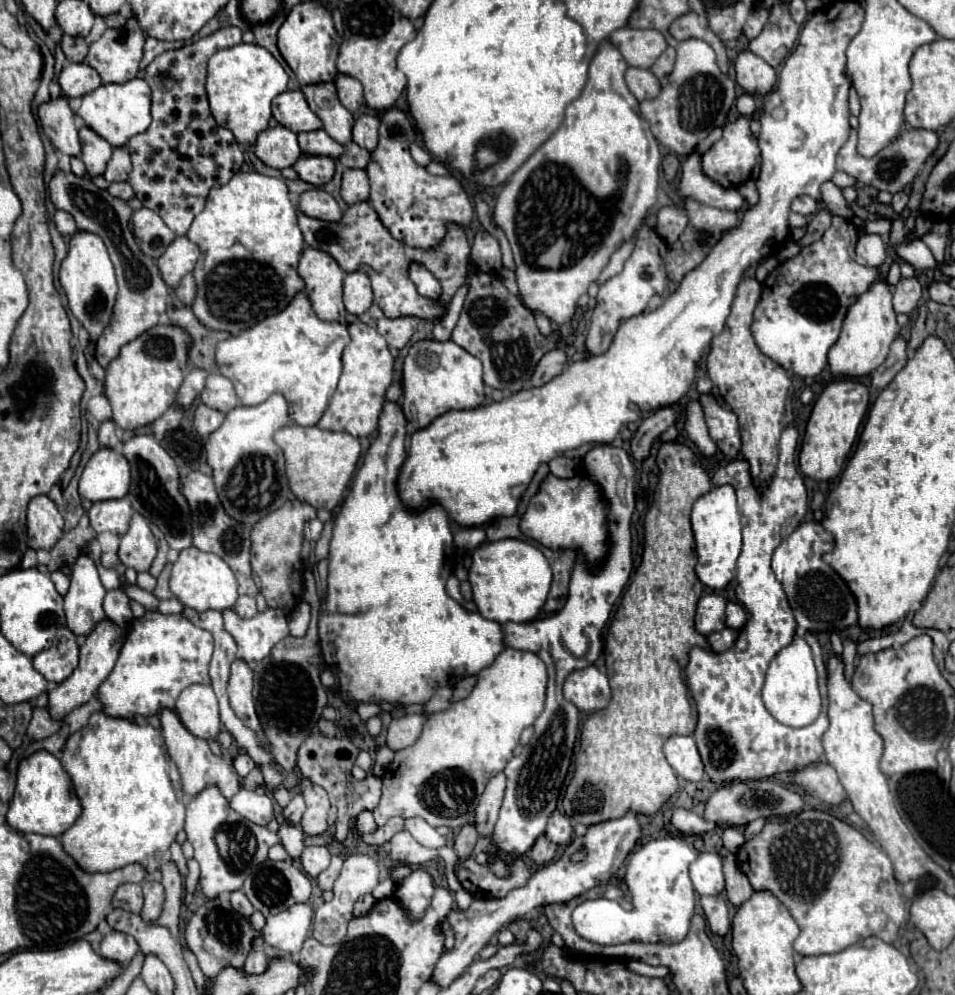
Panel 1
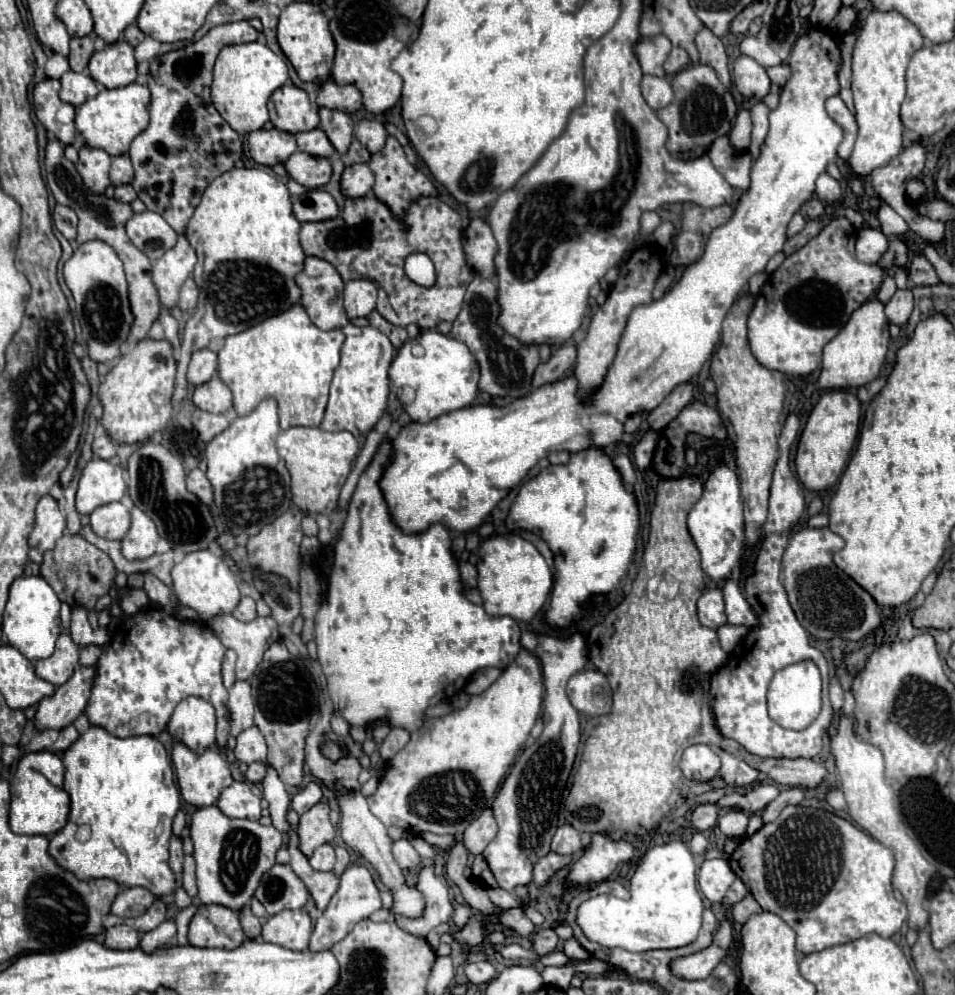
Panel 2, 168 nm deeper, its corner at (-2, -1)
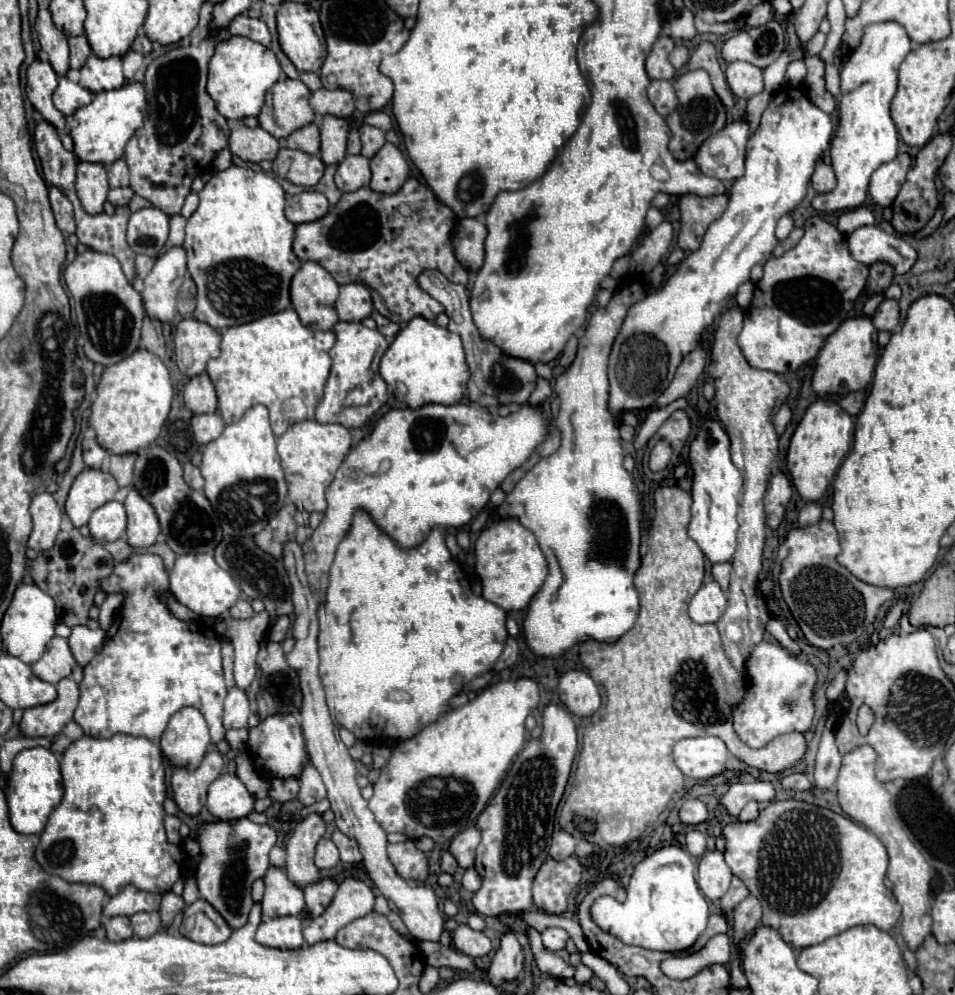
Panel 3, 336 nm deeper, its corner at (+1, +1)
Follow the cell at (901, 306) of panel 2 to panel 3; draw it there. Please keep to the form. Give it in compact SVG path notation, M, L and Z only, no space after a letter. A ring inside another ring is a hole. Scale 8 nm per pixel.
M882 300L872 316L872 324L876 326L876 330L892 332L898 326L898 322L900 322L898 302L896 300Z

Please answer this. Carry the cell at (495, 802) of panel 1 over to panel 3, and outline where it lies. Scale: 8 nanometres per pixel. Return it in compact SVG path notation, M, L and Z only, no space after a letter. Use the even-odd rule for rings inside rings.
M466 828L450 842L450 854L456 858L460 868L472 868L474 866L474 854L476 846L480 842L480 830L478 828Z

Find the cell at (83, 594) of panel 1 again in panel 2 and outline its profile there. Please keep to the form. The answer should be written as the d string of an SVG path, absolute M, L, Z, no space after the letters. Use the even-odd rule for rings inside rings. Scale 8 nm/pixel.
M75 606L71 610L71 638L77 646L85 646L85 644L97 644L103 646L109 638L107 632L95 632L89 624L89 610L85 606Z

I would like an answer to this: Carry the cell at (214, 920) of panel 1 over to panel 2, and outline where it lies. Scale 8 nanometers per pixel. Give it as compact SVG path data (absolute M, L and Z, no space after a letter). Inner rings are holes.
M201 906L189 924L189 944L235 950L245 942L237 912L227 906Z

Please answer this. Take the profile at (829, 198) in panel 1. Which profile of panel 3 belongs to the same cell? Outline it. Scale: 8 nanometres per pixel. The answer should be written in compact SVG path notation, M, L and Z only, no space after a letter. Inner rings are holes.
M818 162L816 170L812 174L812 188L822 194L822 192L830 192L834 186L836 186L836 178L834 178L832 166Z

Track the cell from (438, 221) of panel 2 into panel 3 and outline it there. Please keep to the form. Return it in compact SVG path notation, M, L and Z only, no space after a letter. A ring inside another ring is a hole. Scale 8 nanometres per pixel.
M410 176L404 182L402 190L398 190L394 194L380 194L370 188L360 188L356 192L342 194L338 204L334 208L330 208L330 212L324 218L296 226L292 250L300 258L300 262L312 260L312 262L320 264L322 268L326 268L338 284L358 282L358 284L372 286L372 290L376 290L382 296L384 304L392 312L394 322L408 322L414 316L424 316L426 320L434 320L440 312L444 312L444 306L440 302L436 302L430 294L420 290L420 286L416 284L416 276L426 268L436 268L450 282L468 284L468 272L458 264L458 260L452 252L450 236L452 236L454 222L456 222L454 212L448 206L440 204L426 184L422 184L418 178Z

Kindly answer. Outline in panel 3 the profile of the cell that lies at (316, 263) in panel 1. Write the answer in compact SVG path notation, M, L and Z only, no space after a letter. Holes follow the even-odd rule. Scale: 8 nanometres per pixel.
M304 262L290 284L290 300L300 322L312 330L332 330L338 322L334 302L338 298L336 280L320 264Z

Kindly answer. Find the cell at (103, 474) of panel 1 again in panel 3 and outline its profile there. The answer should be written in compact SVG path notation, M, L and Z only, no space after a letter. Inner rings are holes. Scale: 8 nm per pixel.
M86 468L80 472L70 488L68 500L66 500L66 514L72 520L76 528L88 524L92 512L100 508L102 504L110 502L116 494L118 486L112 474L100 472L100 470L90 470Z

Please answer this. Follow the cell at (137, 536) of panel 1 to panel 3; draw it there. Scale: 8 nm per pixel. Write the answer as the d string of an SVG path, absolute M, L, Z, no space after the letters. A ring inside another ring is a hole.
M130 488L124 508L128 514L128 544L138 548L152 546L160 534L160 522L152 504L136 488Z

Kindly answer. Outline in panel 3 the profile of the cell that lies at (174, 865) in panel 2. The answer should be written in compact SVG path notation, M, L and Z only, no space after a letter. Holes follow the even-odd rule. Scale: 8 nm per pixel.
M166 814L166 816L164 816L164 828L166 828L168 840L174 842L174 844L180 844L180 834L178 834L180 824L182 824L182 822L180 822L178 816L174 816L174 814Z

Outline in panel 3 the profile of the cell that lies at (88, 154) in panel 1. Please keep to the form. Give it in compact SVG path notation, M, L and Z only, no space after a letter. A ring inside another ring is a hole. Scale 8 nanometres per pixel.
M78 164L78 178L76 178L76 192L78 198L88 214L100 214L104 210L106 194L108 194L108 178L102 164Z

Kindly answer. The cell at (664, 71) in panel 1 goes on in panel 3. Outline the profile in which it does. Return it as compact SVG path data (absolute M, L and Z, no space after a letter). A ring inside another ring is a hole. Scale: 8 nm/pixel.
M676 44L676 48L670 54L670 62L676 70L680 70L688 62L688 48L684 44Z

